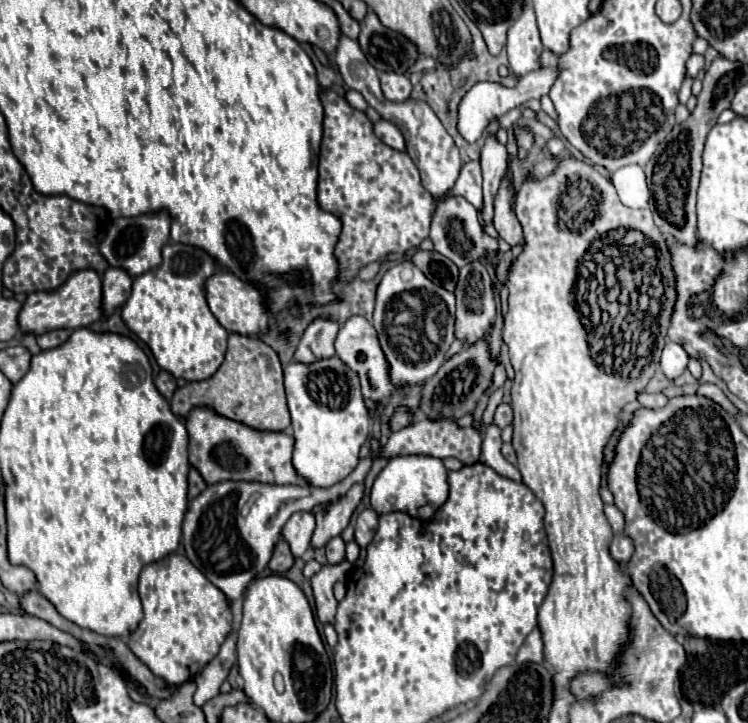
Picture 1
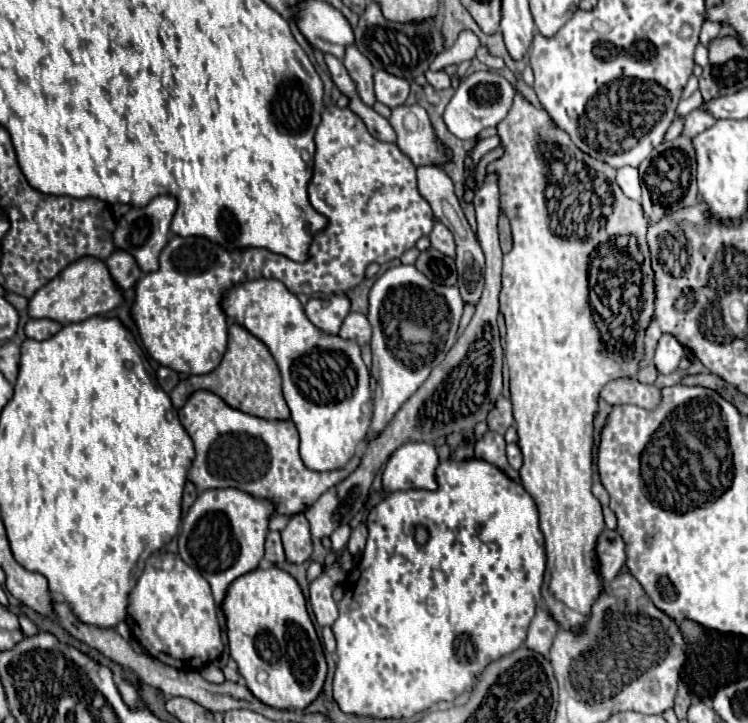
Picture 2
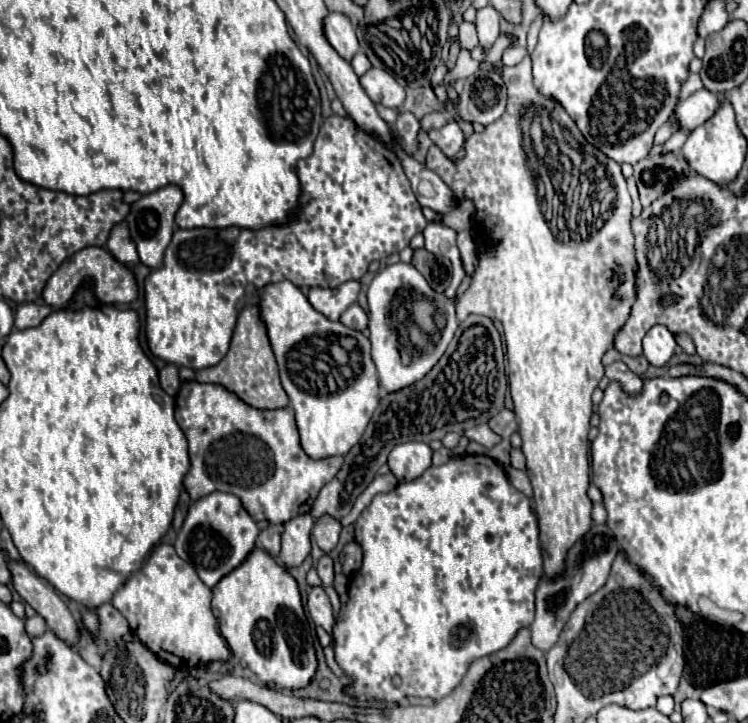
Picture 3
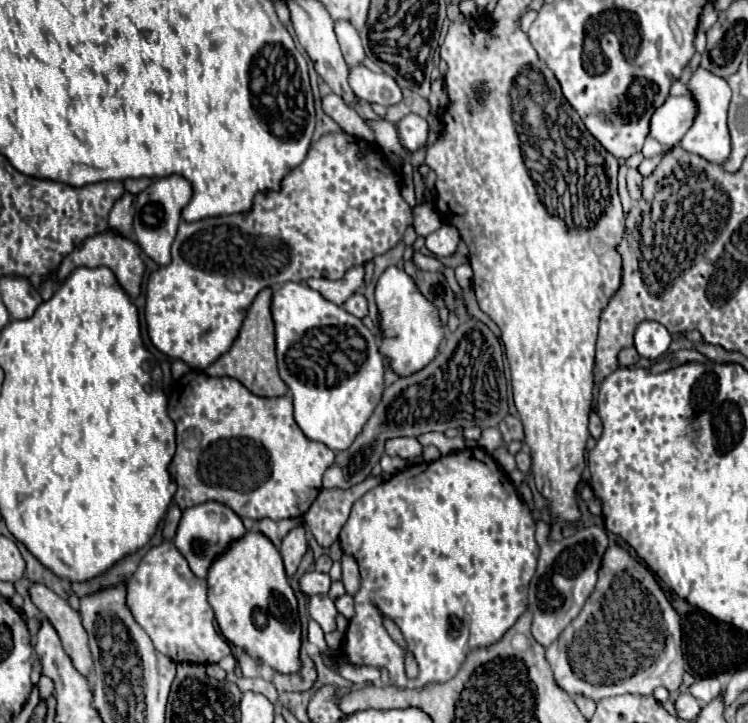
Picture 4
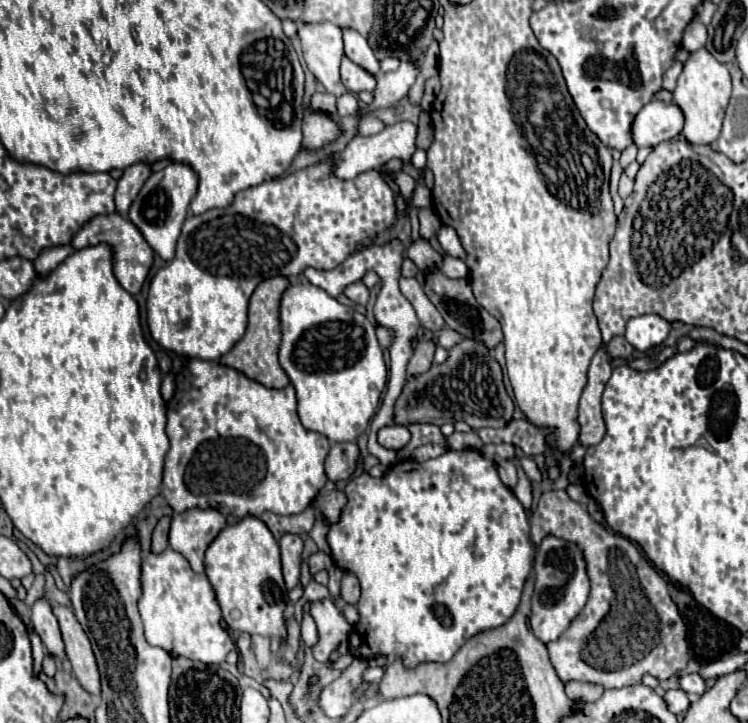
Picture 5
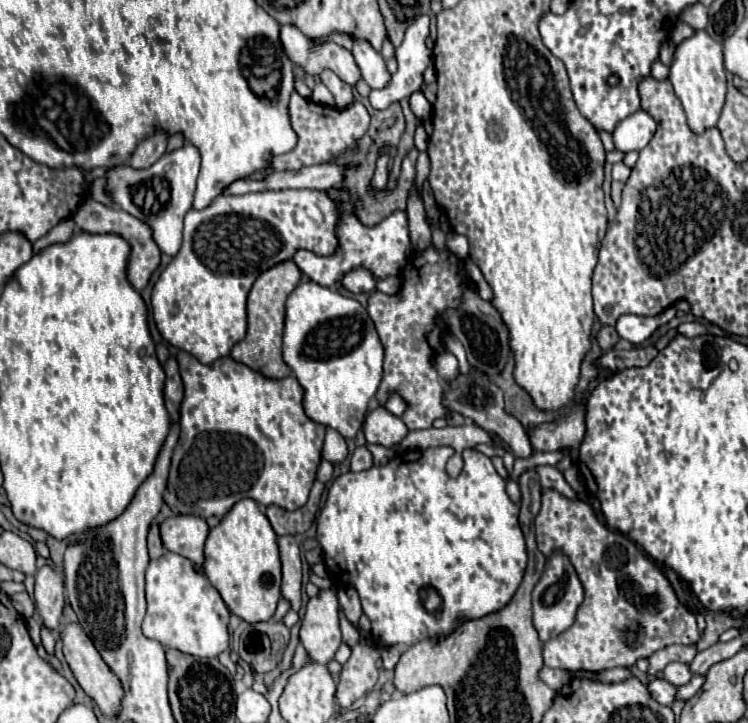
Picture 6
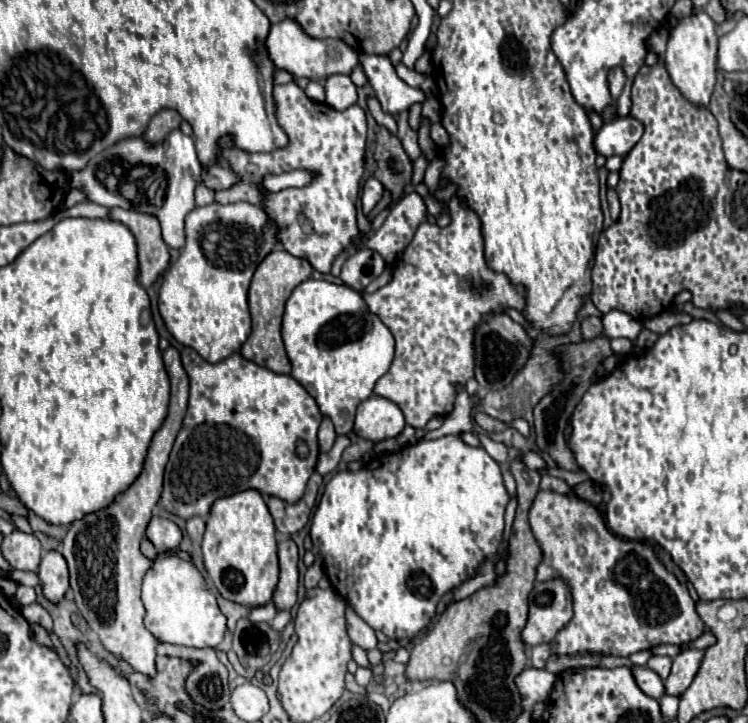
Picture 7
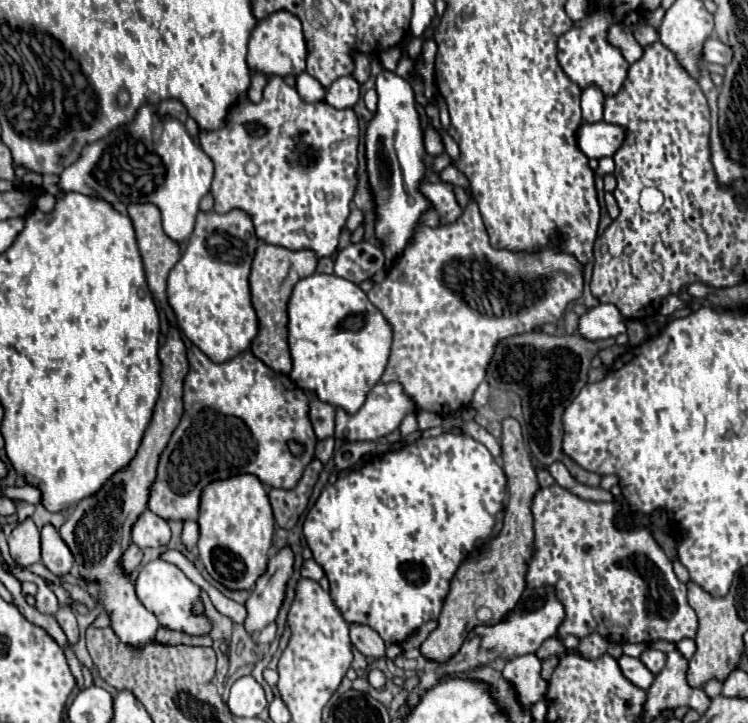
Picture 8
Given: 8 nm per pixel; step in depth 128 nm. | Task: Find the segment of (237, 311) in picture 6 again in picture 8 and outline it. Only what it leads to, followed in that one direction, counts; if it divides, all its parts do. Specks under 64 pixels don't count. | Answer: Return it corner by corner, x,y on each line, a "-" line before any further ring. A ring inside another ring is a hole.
230,210
226,214
220,212
198,212
196,226
188,244
183,251
178,264
168,274
168,304
176,316
176,326
180,332
196,344
212,362
226,362
236,354
248,350
250,342
258,332
258,318
250,302
250,288
248,288
248,274
254,252
258,248
258,238
254,232
254,224
250,214
244,210

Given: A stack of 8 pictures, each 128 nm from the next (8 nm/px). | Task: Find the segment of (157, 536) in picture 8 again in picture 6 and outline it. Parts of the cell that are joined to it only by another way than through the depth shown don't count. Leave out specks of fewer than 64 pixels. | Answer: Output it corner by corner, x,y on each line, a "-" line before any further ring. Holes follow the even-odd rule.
172,516
160,524
164,548
176,552
190,562
204,564
204,542
208,538
208,524
198,516

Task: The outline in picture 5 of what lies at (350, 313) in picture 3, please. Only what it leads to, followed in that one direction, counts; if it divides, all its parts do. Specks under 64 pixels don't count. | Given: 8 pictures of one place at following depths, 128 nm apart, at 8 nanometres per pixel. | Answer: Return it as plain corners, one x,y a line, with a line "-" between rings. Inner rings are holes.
354,282
350,284
344,294
354,302
354,304
360,304
360,306
366,306
368,302
368,288
362,284
362,282

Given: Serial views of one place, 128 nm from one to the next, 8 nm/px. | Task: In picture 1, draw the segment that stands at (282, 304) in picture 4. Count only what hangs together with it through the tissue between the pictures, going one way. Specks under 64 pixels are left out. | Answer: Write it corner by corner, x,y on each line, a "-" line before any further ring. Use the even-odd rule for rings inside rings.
220,270
220,272
212,274
210,278
206,278
204,294
206,294
206,302
212,304
212,314
216,316
216,320
228,332
236,332
236,334
242,334
242,336
252,336
252,334
264,332
268,328
270,316
268,316
268,312
264,308
262,292
256,290
254,286
238,280
232,272
-
336,356
314,364
290,362
284,368
284,386
292,416
292,464
296,472
316,488
330,488
342,482
358,466
360,448
370,436
370,418
356,372

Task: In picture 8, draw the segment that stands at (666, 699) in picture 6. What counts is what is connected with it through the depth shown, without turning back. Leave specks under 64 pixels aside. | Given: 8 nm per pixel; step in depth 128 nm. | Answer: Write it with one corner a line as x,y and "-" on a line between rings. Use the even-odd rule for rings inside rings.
622,656
618,660
620,668
622,668
622,674
638,688
642,690
648,690
652,686
652,672
648,672
648,668
644,668
644,664
638,660
638,658
630,658
630,656

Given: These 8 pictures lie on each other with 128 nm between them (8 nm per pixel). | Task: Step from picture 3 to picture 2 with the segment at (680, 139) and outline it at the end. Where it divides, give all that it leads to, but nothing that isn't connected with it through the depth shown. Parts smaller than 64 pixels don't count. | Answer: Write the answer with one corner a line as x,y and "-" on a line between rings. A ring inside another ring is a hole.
692,110
688,116
686,116
686,124
684,124
684,134
686,136
696,136
700,132
704,132
707,128
710,128
712,124
716,124
717,119
713,116
708,116
704,110

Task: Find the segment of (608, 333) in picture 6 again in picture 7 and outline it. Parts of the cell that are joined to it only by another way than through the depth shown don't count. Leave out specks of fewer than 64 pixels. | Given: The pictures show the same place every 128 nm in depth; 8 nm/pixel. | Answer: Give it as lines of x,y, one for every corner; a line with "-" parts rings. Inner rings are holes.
592,316
592,318
586,318
582,322
582,336
586,340
594,340
598,336
604,336
604,326
602,326
602,320
598,316

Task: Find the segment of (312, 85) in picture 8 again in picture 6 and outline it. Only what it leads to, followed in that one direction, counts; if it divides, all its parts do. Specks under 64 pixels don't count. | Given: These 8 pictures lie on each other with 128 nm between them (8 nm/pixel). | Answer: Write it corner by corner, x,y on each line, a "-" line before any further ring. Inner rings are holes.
316,82
314,90
312,90
312,100
318,102
318,104
324,104
324,106
332,106
332,108
336,108
334,96
330,94
330,90
328,90
322,82

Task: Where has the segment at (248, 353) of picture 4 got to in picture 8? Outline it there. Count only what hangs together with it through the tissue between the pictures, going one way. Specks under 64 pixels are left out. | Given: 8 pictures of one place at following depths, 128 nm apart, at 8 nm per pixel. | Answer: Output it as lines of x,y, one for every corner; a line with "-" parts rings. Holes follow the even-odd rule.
260,244
252,262
252,274
250,274
250,290
252,290
252,306
258,314
258,336
252,340
252,354
260,358
268,368
274,372
290,374
292,370
292,358
286,342
286,302
290,298
290,292
294,284
306,276
312,276
316,270
316,254
312,250
286,250
272,244

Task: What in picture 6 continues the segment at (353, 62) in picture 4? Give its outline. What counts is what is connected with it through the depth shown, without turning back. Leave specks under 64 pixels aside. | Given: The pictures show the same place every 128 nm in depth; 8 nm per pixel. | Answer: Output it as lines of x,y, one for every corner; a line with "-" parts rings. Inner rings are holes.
354,38
354,46
352,46
352,54
354,60
362,72
364,82
370,88
384,88
390,80
390,74
386,70
386,62
384,58
372,48
372,44
368,44
366,40
358,40

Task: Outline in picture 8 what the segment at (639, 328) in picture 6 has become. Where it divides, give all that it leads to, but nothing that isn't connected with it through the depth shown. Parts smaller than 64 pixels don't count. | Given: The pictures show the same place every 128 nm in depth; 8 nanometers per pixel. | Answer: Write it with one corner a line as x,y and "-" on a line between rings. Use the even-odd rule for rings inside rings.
600,304
580,318
578,332
588,340
614,338
626,332
626,320
614,304

